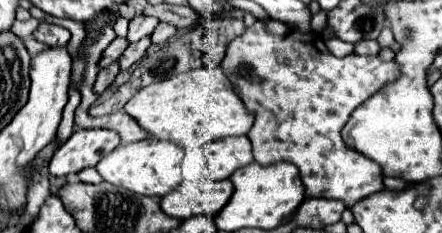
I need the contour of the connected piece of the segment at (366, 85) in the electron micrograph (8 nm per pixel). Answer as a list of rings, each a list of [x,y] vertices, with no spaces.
[[[256,20],[242,36],[228,44],[222,70],[232,80],[246,108],[256,114],[248,138],[258,164],[292,162],[300,172],[308,196],[336,198],[348,208],[366,196],[386,190],[380,166],[348,150],[340,130],[362,102],[400,76],[396,60],[384,62],[378,54],[336,58],[328,52],[318,32],[302,34],[294,30],[276,36],[266,30],[264,22]]]

